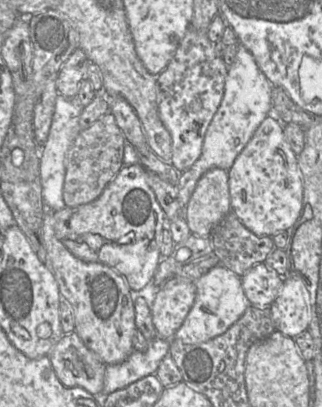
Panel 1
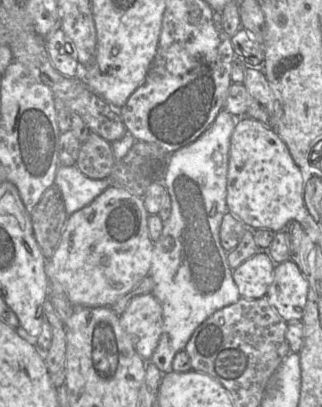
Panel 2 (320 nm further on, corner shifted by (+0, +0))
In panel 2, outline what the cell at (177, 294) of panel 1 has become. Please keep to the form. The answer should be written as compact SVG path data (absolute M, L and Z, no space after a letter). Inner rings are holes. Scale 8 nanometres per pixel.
M152 293L135 296L119 315L119 320L138 355L149 362L163 331L160 302Z

